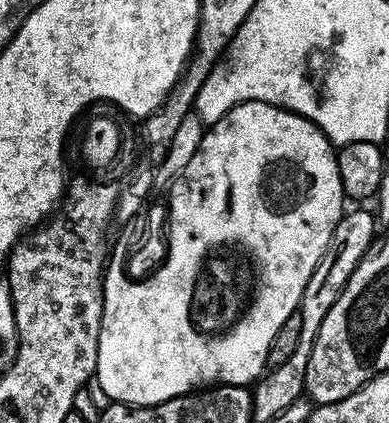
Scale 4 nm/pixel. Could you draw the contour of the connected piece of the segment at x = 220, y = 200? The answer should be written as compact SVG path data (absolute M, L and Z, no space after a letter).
M262 101L236 104L217 123L211 124L205 130L198 145L198 153L190 157L186 169L182 169L182 173L170 188L172 196L168 199L166 251L170 266L164 267L162 274L152 275L152 283L142 280L139 286L124 283L121 276L112 275L107 270L103 272L104 312L98 333L98 361L94 383L100 386L105 400L126 403L133 407L153 407L179 395L190 395L213 385L252 385L265 374L268 367L268 350L274 336L277 335L278 329L282 329L286 317L298 310L306 289L306 281L310 281L318 261L322 261L326 245L330 245L330 237L334 237L334 229L346 210L346 196L342 189L342 177L338 173L336 156L334 144L306 117Z

